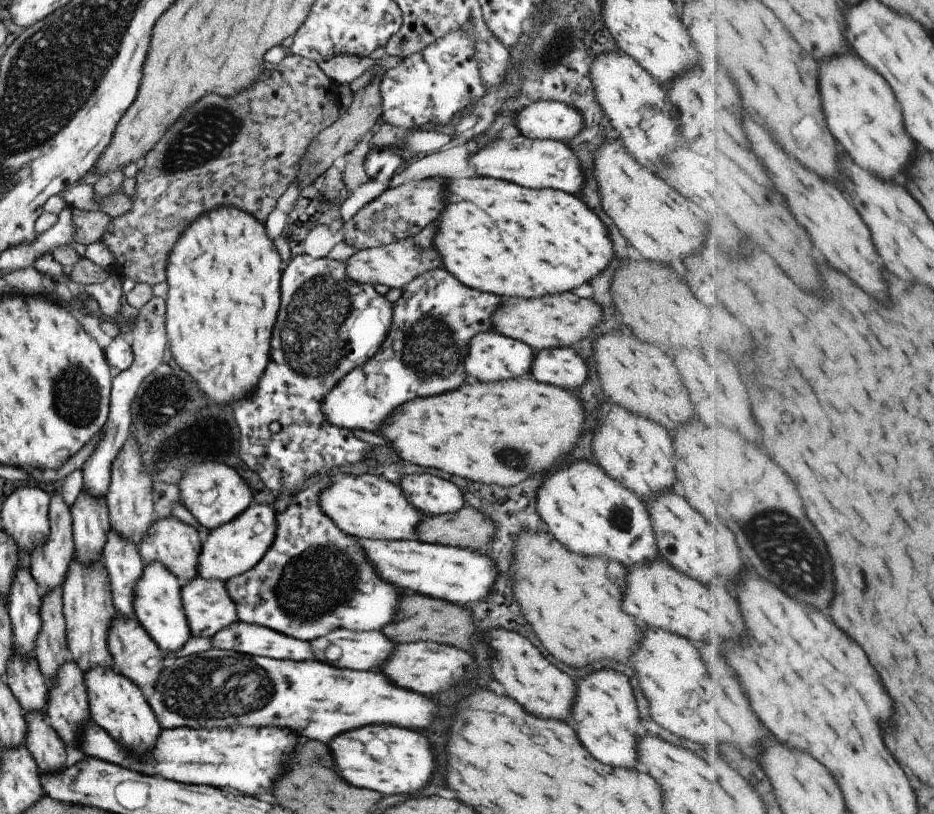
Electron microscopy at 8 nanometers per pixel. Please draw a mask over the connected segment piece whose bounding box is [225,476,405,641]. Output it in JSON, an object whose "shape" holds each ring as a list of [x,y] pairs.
{"shape":[[[339,476],[322,477],[320,482],[314,482],[312,486],[298,492],[286,510],[276,511],[276,538],[264,558],[248,572],[225,581],[226,592],[237,606],[240,621],[270,627],[292,638],[310,641],[326,636],[336,629],[354,632],[377,631],[394,620],[400,594],[405,592],[378,578],[374,566],[370,566],[364,550],[356,542],[356,537],[344,534],[342,529],[322,512],[318,504],[322,490],[338,478]]]}

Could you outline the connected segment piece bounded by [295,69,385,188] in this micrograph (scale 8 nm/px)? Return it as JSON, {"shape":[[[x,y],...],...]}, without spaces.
{"shape":[[[384,69],[375,71],[372,82],[354,93],[348,110],[339,115],[334,124],[330,124],[326,130],[322,130],[322,134],[318,134],[318,138],[314,138],[314,142],[310,142],[310,148],[306,150],[306,158],[302,158],[300,170],[298,170],[298,176],[296,176],[295,181],[298,182],[298,186],[303,188],[306,184],[315,182],[333,165],[334,160],[342,158],[350,152],[357,152],[363,147],[366,138],[377,127],[382,118],[380,82],[382,82],[384,73]]]}

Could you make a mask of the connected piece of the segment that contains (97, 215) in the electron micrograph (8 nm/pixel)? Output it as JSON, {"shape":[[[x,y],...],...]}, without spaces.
{"shape":[[[74,207],[71,214],[71,221],[76,226],[73,242],[89,246],[102,241],[102,236],[106,232],[106,226],[110,224],[110,220],[112,217],[102,210],[85,211]]]}

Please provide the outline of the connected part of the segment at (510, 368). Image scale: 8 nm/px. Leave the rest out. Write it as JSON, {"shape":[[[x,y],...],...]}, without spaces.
{"shape":[[[488,330],[480,332],[470,340],[467,347],[468,356],[464,362],[464,368],[470,376],[482,380],[482,382],[498,382],[498,380],[508,380],[508,378],[518,378],[526,370],[532,368],[536,350],[528,346],[525,342],[512,337]]]}

